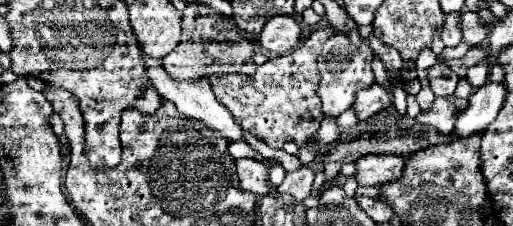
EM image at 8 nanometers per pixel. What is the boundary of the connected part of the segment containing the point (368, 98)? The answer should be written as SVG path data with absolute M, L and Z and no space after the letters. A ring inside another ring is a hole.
M371 85L367 89L359 89L355 93L355 103L353 103L353 109L355 109L355 115L359 121L365 121L369 119L371 115L387 109L391 105L391 93L381 87L381 85Z

